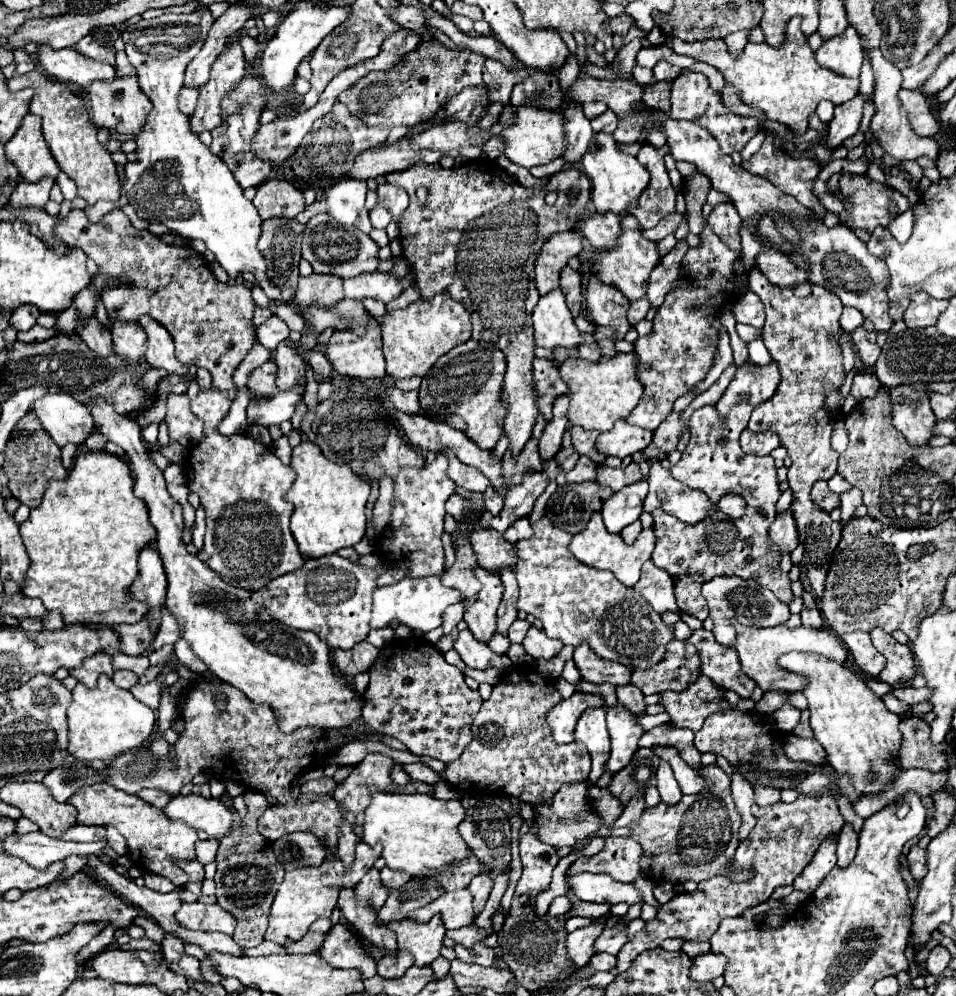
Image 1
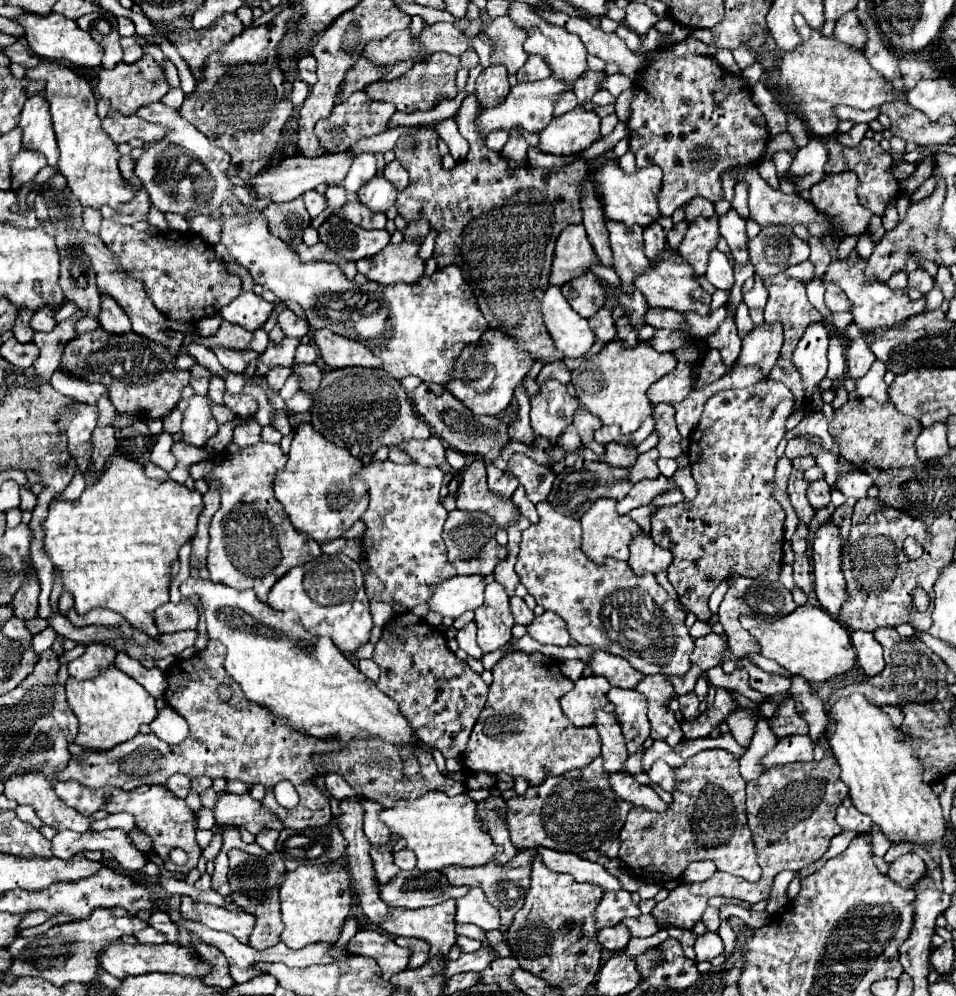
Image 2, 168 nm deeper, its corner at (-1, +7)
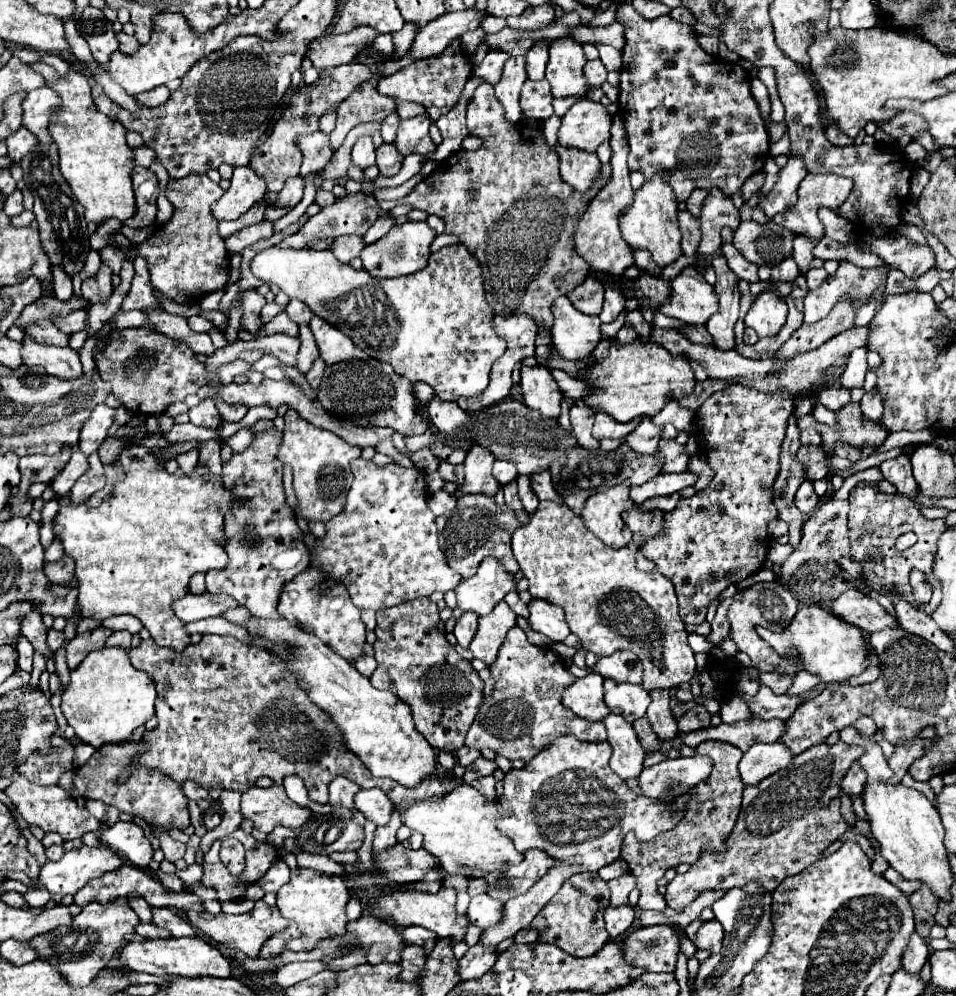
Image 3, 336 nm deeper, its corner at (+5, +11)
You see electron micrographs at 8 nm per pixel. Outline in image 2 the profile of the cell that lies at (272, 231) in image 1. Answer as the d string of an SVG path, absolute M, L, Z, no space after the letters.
M297 197L287 203L271 203L263 211L263 217L269 221L269 229L275 237L287 241L287 245L297 245L303 235L303 227L309 227L309 213L303 205L303 197Z

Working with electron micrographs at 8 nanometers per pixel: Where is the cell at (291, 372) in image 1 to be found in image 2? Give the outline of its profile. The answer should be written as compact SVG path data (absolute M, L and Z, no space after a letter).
M293 365L291 371L301 377L301 391L315 393L315 389L319 387L321 377L323 377L321 367L313 367L313 365Z

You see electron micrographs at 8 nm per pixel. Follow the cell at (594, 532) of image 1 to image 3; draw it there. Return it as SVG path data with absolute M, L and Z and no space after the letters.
M615 485L603 493L595 493L583 505L581 519L587 529L595 533L605 545L621 549L631 541L629 529L621 519L621 513L629 509L633 501L629 499L629 485Z

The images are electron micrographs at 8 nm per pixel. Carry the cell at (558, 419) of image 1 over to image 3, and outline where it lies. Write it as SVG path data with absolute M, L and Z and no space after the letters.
M543 365L535 367L521 367L521 391L523 391L523 403L539 411L543 417L559 417L561 413L561 401L563 395L551 377L551 371Z

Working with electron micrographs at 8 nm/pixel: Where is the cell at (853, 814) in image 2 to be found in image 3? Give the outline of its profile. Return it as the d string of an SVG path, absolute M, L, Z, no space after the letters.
M855 761L855 765L853 765L853 767L849 769L849 773L843 777L841 789L843 789L843 793L847 793L849 799L853 801L853 799L857 799L857 797L861 795L863 783L865 783L865 773L859 769L859 765L857 765L857 761Z

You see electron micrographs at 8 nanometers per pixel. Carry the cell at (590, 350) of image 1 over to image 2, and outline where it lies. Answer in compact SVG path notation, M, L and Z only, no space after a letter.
M609 307L599 309L591 319L589 325L593 329L593 333L597 335L597 339L609 341L615 337L615 321L613 321L613 311Z

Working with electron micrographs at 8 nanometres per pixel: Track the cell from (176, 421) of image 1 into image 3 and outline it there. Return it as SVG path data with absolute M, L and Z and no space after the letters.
M203 399L199 405L191 407L189 409L189 421L193 425L201 425L201 427L207 427L207 429L217 429L221 417L215 409L213 399Z

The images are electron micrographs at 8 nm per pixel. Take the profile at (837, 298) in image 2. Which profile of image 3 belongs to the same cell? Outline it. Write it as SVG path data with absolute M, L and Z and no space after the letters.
M819 267L819 269L809 269L809 271L805 273L805 277L807 277L809 289L815 291L815 289L819 289L819 285L829 277L829 273L827 273L823 267Z

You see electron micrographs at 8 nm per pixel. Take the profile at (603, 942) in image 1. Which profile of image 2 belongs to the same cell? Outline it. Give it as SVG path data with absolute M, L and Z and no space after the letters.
M639 915L637 919L627 919L625 925L629 927L633 937L651 937L661 929L653 915Z

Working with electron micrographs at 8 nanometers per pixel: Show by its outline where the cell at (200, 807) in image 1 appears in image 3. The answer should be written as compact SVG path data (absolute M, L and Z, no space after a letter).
M253 785L243 793L241 815L243 819L253 821L255 829L271 833L277 825L299 831L303 823L311 817L311 811L307 807L299 807L297 803L293 803L285 795L283 787L271 785L267 789L261 789Z

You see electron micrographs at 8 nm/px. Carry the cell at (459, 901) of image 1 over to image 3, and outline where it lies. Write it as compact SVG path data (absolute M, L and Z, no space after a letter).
M481 893L471 897L469 909L467 909L467 917L471 921L471 925L487 929L489 925L495 925L501 919L501 911L503 911L503 903L491 899L489 895Z

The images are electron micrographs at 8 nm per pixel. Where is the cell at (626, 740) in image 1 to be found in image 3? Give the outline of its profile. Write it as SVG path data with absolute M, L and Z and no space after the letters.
M605 679L605 703L611 709L621 709L625 721L633 723L639 717L645 717L649 701L651 697L641 685L615 683L611 679Z

